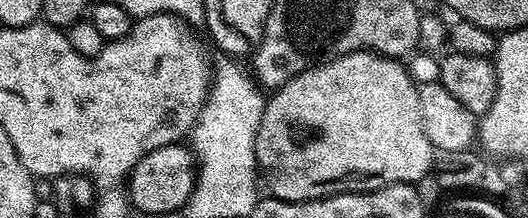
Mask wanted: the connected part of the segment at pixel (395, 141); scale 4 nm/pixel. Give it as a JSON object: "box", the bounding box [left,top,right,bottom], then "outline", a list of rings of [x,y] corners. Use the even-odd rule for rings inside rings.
{"box":[256,52,434,202],"outline":[[[351,52],[336,56],[332,60],[321,60],[311,68],[302,70],[290,82],[275,89],[267,97],[262,122],[256,135],[256,166],[259,175],[268,183],[268,188],[277,196],[280,202],[285,200],[320,200],[323,196],[337,196],[340,192],[372,192],[375,188],[384,188],[388,184],[415,185],[424,175],[431,173],[434,168],[434,149],[422,130],[419,118],[419,90],[407,67],[399,59],[383,56],[381,52]]]}

